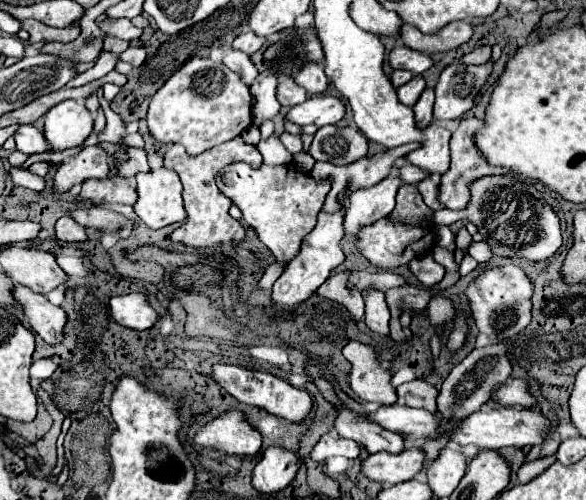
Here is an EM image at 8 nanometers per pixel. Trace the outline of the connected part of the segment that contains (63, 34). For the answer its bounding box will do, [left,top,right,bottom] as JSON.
[22,21,80,43]

